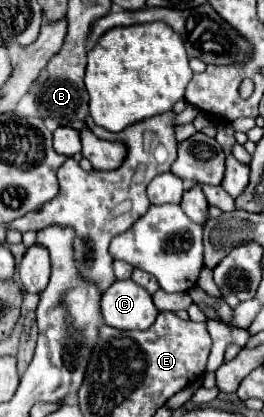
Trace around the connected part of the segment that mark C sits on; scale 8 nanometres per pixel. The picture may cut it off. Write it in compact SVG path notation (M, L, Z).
M116 280L102 292L102 316L108 326L118 330L148 330L158 316L158 308L140 284Z

